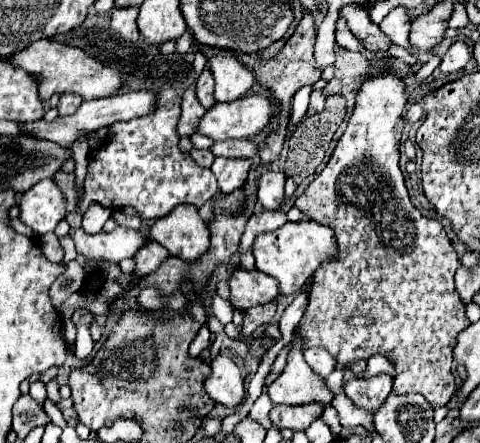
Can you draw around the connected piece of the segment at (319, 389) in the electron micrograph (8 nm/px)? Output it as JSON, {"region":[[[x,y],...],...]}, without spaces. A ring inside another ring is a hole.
{"region":[[[300,337],[300,343],[292,339],[290,349],[288,349],[288,363],[284,365],[284,371],[276,377],[276,381],[268,387],[268,395],[272,403],[286,403],[286,405],[302,405],[302,403],[330,403],[332,401],[332,391],[326,387],[324,379],[316,377],[314,371],[308,367],[308,363],[302,357],[302,343],[304,339]]]}

